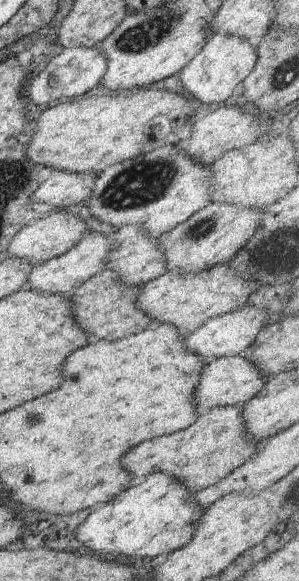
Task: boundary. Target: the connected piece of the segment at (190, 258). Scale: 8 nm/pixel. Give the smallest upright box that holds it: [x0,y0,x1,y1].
[161,202,262,273]

